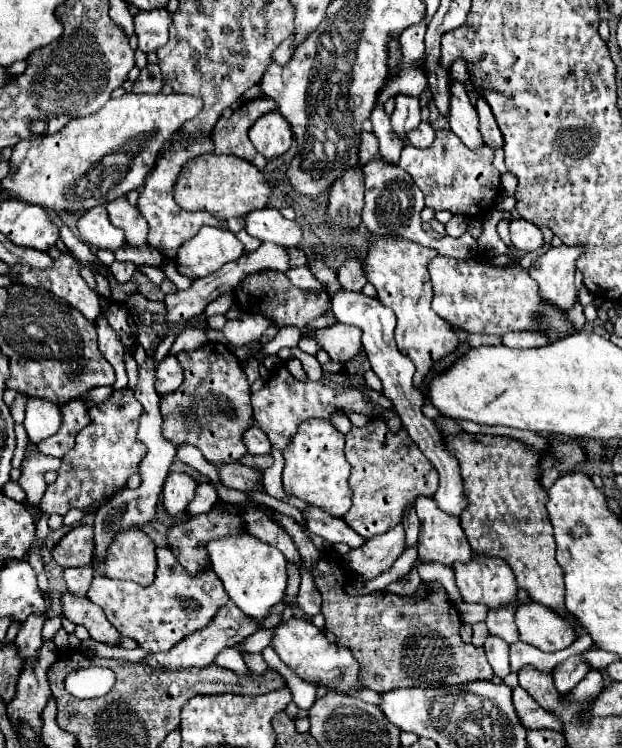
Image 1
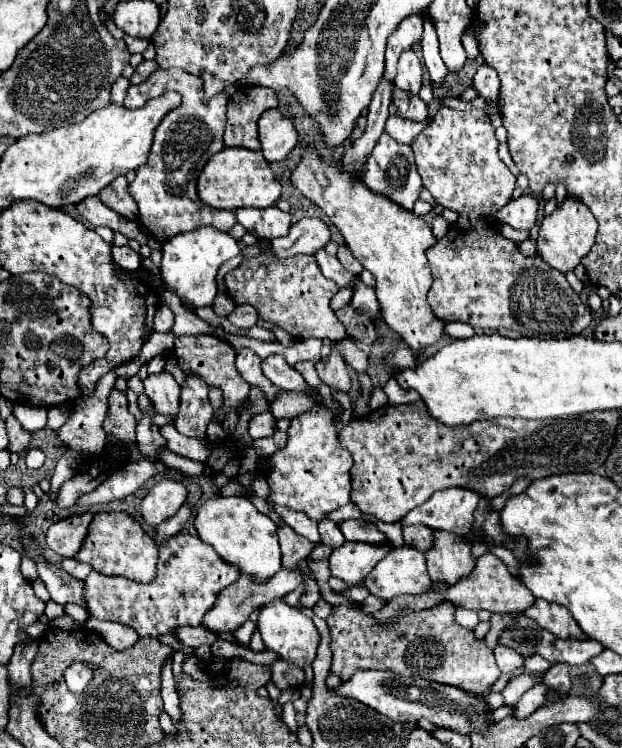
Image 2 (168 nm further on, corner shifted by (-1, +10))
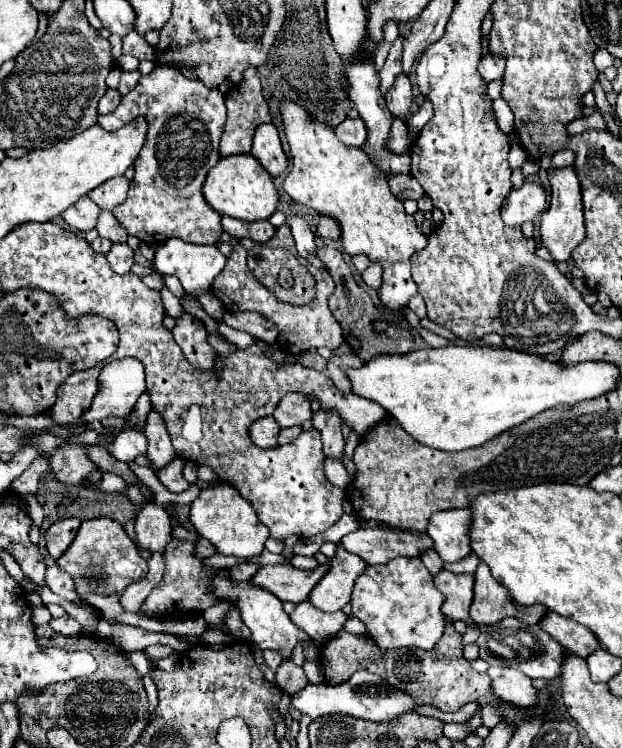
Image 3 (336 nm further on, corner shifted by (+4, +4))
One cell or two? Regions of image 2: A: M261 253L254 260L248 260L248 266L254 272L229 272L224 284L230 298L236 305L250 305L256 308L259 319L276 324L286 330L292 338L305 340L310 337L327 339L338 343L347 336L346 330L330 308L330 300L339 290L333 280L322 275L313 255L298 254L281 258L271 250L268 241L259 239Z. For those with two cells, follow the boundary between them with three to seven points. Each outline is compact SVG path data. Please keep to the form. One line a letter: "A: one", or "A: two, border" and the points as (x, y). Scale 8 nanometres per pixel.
A: one

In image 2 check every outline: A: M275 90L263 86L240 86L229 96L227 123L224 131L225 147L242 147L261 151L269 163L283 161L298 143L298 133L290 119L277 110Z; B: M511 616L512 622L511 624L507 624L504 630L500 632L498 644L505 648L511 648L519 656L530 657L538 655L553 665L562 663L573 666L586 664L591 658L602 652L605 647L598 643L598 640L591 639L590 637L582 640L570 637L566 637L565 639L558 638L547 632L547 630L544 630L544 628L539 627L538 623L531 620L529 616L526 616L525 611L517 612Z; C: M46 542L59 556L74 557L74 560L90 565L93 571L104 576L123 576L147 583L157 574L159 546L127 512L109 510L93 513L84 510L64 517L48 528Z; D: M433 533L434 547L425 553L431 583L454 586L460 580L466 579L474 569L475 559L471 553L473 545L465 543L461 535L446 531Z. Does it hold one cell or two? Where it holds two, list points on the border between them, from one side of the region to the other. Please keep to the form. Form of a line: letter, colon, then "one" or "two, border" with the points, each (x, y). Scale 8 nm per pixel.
A: two, border (276, 108), (273, 107), (264, 111), (258, 118), (257, 129), (261, 150)
B: one
C: two, border (93, 513), (81, 546), (72, 556)
D: one

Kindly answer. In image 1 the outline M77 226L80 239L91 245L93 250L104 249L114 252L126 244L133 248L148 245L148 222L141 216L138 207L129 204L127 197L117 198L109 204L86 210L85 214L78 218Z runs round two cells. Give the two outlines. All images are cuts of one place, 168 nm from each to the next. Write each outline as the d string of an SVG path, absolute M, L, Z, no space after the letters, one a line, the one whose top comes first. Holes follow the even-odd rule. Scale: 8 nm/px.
M127 197L117 198L106 204L109 221L124 233L127 245L141 248L148 245L148 222L141 216L138 207L129 204Z
M106 205L86 210L85 214L78 218L77 226L80 239L91 245L93 250L104 249L114 252L127 244L122 230L109 221Z

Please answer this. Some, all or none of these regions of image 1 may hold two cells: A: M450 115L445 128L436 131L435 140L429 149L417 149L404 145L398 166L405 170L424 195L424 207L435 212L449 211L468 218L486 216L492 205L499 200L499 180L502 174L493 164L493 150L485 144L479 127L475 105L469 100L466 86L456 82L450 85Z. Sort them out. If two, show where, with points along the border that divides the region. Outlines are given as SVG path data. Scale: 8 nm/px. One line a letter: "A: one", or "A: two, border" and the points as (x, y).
A: two, border (447, 127), (467, 148), (477, 149), (485, 145)

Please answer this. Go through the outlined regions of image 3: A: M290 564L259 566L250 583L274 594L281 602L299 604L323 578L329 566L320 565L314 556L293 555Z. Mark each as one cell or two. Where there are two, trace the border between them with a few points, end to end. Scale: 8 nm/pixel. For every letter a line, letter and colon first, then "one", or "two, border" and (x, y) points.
A: two, border (291, 565), (302, 569), (313, 569), (319, 566)

